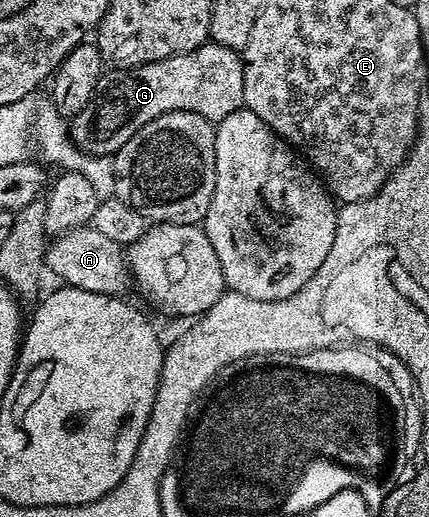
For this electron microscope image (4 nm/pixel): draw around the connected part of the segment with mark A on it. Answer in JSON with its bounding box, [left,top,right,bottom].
[46,226,132,298]

